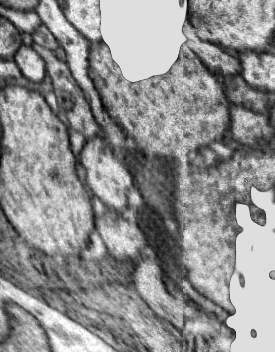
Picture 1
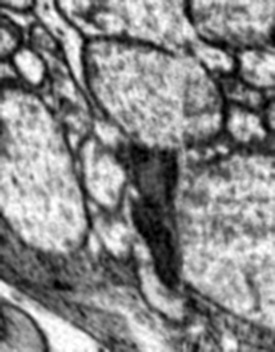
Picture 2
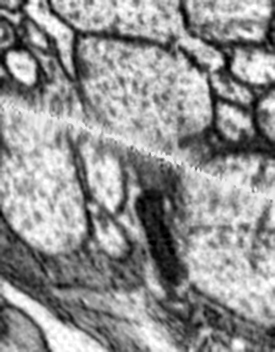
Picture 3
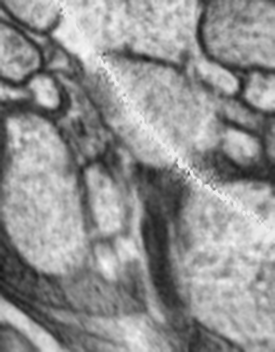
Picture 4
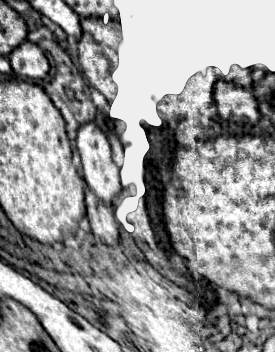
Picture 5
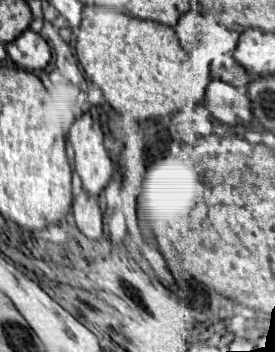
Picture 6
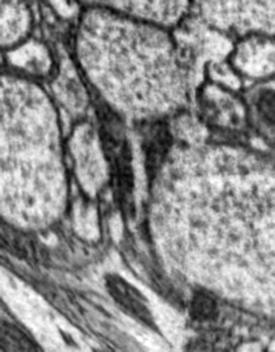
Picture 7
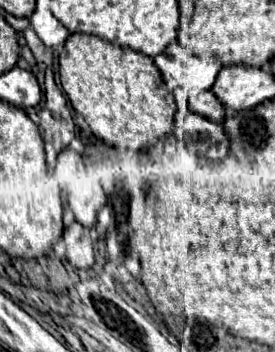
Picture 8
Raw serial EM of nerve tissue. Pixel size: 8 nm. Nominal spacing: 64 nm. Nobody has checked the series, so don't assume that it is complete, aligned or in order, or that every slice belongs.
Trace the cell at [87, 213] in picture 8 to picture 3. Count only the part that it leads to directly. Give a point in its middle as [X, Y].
[105, 179]

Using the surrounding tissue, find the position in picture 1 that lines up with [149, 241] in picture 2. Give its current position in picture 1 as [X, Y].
[149, 241]

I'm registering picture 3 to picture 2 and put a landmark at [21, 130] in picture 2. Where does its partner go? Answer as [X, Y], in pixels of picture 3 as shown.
[27, 129]

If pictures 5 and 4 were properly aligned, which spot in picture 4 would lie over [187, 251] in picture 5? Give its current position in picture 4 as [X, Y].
[181, 296]

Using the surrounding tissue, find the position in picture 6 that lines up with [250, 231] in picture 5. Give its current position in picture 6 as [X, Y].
[241, 233]

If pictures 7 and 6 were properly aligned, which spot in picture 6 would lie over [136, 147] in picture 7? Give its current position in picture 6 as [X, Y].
[133, 141]

